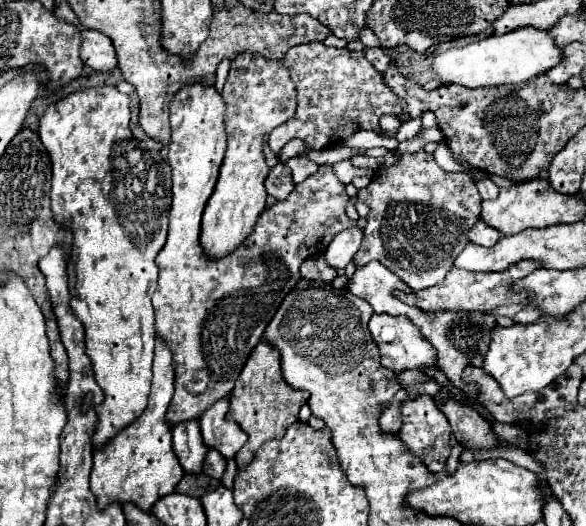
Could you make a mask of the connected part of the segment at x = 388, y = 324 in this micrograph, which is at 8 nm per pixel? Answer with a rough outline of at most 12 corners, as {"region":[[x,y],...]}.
{"region":[[374,314],[368,324],[382,366],[436,366],[434,346],[406,316]]}

